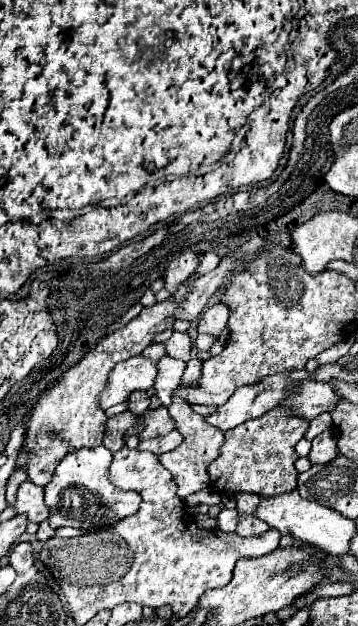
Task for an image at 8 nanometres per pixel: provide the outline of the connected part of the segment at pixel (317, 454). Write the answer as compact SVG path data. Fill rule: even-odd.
M329 428L323 434L319 434L317 438L313 438L311 442L311 452L309 452L309 460L311 464L327 464L333 458L337 458L337 430Z

